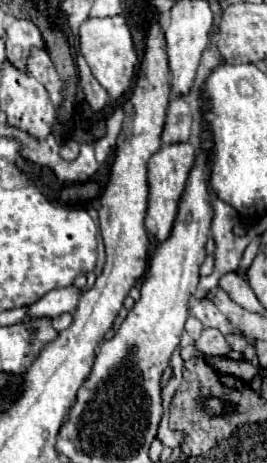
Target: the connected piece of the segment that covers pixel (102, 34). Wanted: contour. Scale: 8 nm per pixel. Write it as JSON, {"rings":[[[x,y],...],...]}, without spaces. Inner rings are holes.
{"rings":[[[108,16],[108,18],[86,18],[78,30],[80,52],[92,68],[94,78],[108,90],[112,100],[118,100],[132,84],[134,64],[138,62],[138,54],[134,50],[134,40],[124,16]]]}

